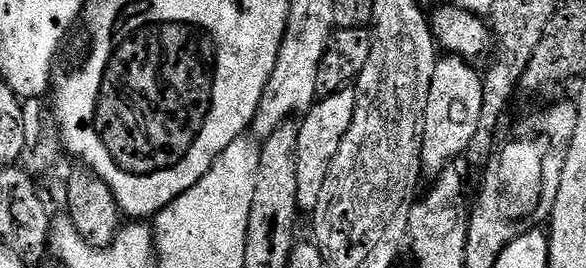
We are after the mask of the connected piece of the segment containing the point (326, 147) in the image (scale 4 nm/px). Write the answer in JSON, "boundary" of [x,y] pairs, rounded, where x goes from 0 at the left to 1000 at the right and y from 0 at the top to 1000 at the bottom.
{"boundary":[[[594,325],[539,373],[531,418],[515,440],[507,563],[507,757],[519,799],[536,799],[541,757],[548,757],[548,713],[555,713],[565,612],[582,563],[582,534],[602,459],[608,381],[608,336]]]}

